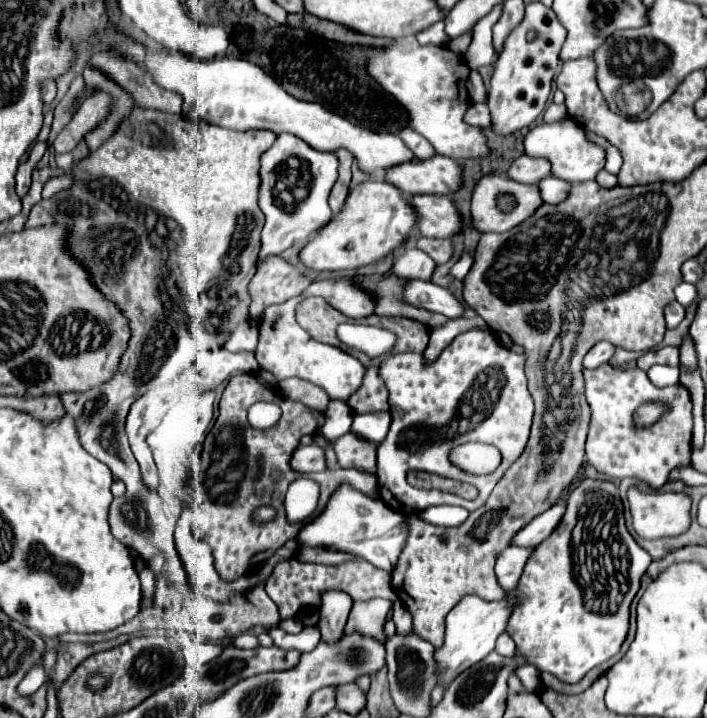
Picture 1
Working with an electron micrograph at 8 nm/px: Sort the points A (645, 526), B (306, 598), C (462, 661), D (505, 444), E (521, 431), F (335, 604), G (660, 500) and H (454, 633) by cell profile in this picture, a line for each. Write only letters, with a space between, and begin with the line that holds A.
A G
B
C H
D E
F

